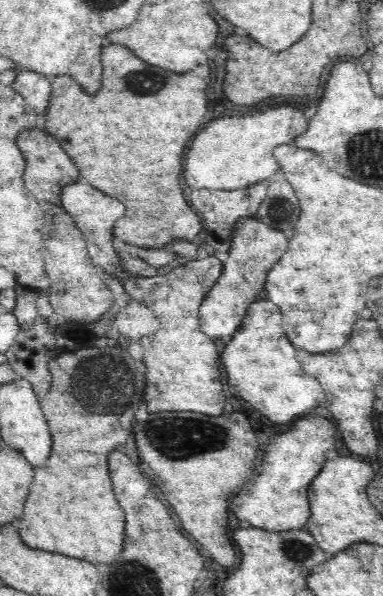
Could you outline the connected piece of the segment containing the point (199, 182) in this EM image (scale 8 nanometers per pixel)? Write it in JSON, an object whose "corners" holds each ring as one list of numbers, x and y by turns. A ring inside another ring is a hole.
{"corners":[[295,107,267,109,259,115,247,117,223,117,207,123,207,127,195,135,187,153,185,183,189,187,205,187,233,191,234,188,252,186,254,183,271,179,280,169,271,151,277,145,294,143,293,139,305,133,309,121,303,111]]}

